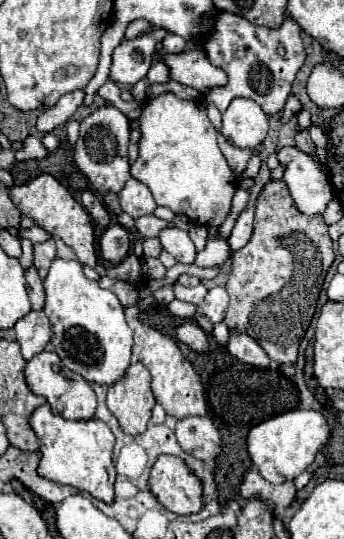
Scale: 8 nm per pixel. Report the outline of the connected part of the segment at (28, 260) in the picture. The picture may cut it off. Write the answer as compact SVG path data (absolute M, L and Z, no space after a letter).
M23 238L21 246L23 246L23 256L19 258L19 262L21 262L23 268L29 268L33 264L33 244L31 244L31 240Z

